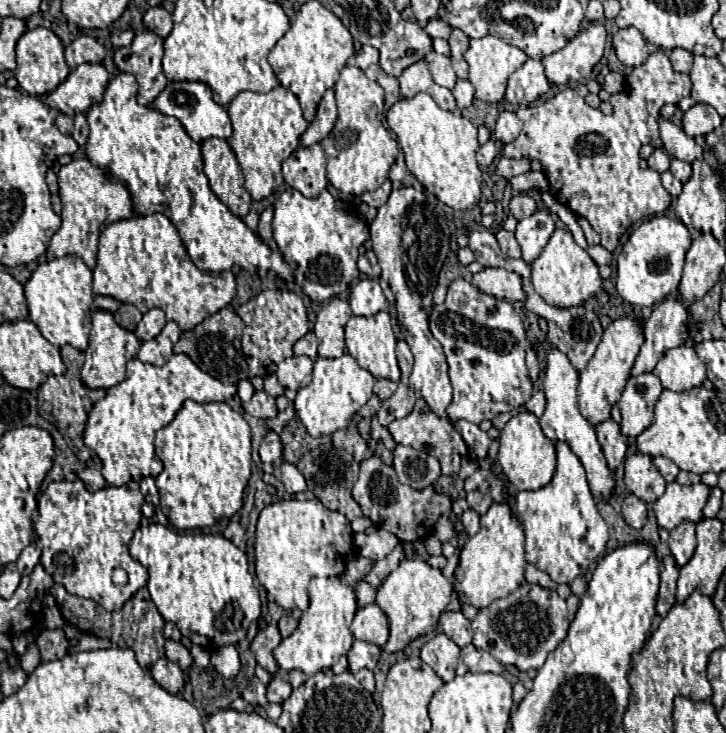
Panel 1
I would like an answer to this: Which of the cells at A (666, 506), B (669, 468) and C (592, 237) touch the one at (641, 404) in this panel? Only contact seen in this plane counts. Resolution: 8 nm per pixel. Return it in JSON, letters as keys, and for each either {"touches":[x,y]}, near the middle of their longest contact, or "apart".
{"A":"apart","B":"apart","C":"apart"}

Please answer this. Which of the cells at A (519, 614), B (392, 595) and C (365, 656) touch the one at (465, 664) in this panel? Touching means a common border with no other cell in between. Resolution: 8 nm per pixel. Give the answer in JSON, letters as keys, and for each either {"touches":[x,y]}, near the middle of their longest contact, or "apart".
{"A":{"touches":[489,653]},"B":"apart","C":"apart"}

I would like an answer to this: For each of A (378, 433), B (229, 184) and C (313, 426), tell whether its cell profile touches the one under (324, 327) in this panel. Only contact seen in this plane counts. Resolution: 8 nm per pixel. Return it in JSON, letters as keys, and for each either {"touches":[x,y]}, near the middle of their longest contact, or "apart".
{"A":"apart","B":"apart","C":{"touches":[331,357]}}

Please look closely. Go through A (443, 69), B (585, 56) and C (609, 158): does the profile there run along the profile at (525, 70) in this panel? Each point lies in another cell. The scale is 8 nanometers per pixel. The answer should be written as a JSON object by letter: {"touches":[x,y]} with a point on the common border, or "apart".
{"A":"apart","B":{"touches":[545,74]},"C":{"touches":[526,103]}}

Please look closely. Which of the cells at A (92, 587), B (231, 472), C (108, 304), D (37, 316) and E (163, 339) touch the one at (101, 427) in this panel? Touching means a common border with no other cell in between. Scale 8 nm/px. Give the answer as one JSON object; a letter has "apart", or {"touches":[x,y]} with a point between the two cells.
{"A":{"touches":[121,485]},"B":{"touches":[171,421]},"C":"apart","D":"apart","E":{"touches":[152,363]}}

